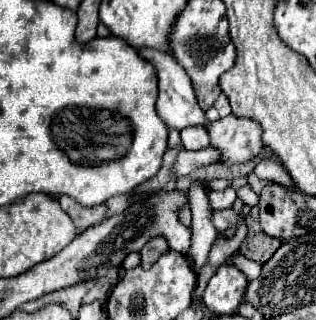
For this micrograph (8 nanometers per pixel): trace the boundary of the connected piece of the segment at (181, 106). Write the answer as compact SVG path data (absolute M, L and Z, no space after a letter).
M139 48L137 52L141 58L145 58L147 62L151 62L157 68L157 76L159 76L157 114L165 122L165 126L175 128L175 130L183 130L189 126L205 126L207 118L205 118L205 112L197 106L197 98L195 98L191 80L187 76L187 72L175 62L175 58L169 52L159 52L153 48Z

